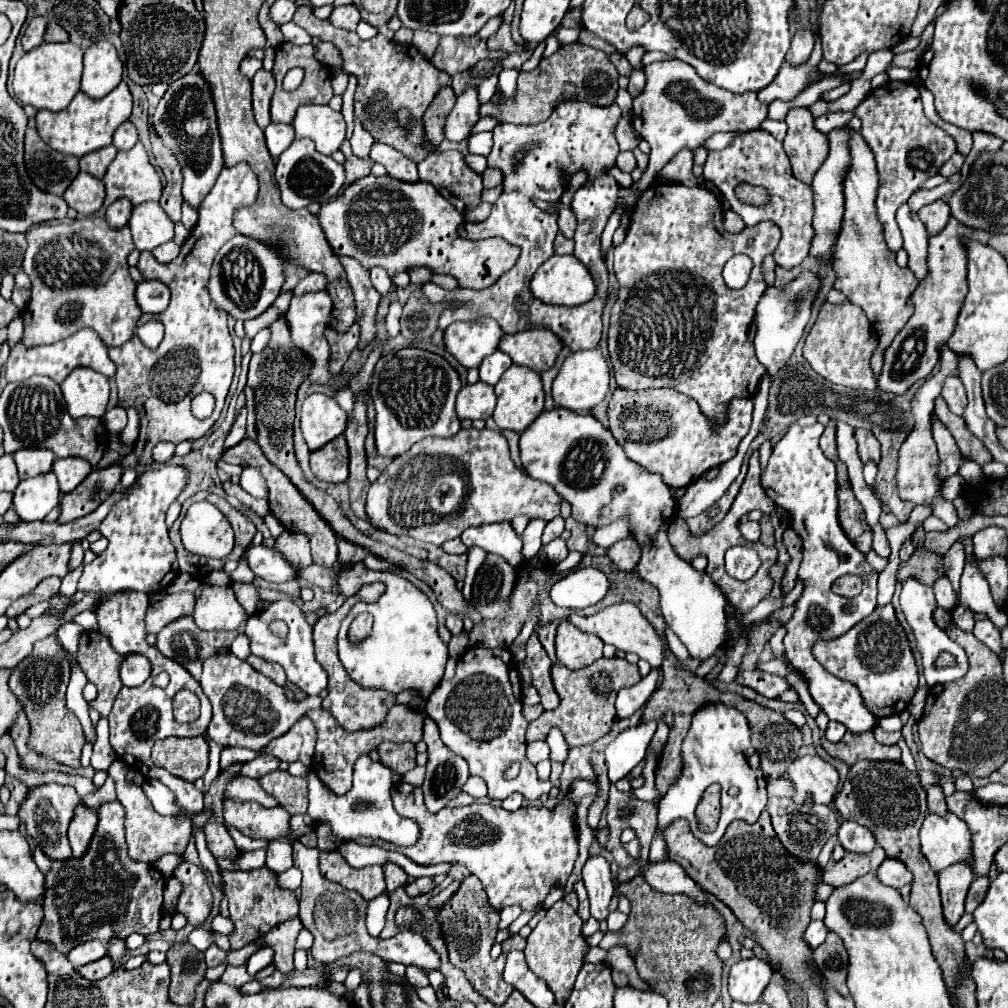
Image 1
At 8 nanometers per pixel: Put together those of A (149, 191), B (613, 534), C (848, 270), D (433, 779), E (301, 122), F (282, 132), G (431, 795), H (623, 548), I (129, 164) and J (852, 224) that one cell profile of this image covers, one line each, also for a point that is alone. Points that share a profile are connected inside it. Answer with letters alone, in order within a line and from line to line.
A I
B
C J
D G
E
F
H

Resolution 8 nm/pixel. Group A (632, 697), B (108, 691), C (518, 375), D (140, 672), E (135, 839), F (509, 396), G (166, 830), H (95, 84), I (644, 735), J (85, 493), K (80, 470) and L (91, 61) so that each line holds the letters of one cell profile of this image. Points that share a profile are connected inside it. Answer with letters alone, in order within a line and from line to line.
A
B
C F
D
E G
H L
I
J
K

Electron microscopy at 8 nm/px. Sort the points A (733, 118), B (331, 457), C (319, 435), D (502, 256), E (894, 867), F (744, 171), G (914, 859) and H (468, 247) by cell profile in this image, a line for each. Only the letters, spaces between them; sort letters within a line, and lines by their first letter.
A
B
C
D H
E
F
G

